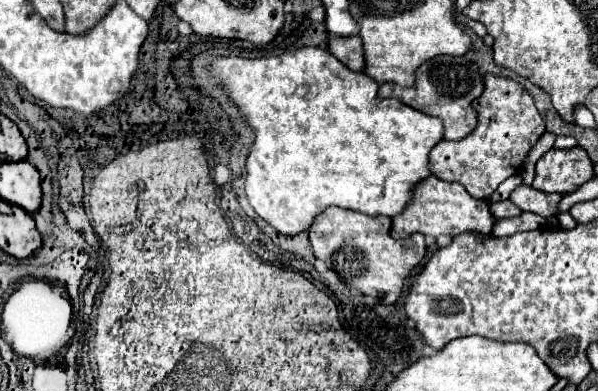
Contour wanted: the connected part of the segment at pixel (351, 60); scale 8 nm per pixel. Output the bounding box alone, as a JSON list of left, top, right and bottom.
[328,34,364,72]

